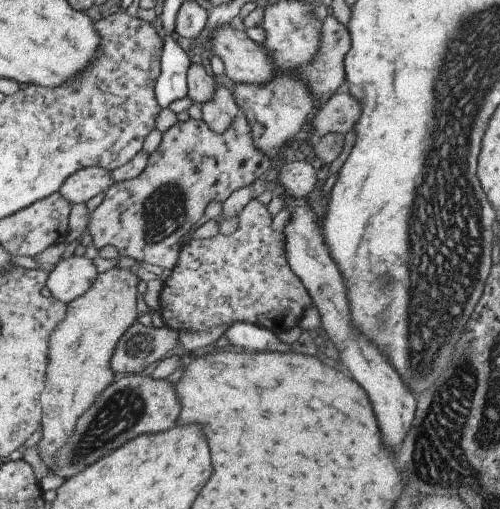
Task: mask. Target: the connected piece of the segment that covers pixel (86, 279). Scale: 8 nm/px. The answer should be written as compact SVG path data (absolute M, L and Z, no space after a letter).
M70 255L59 260L47 274L46 288L51 296L63 302L65 306L79 297L96 278L96 269L92 259Z

